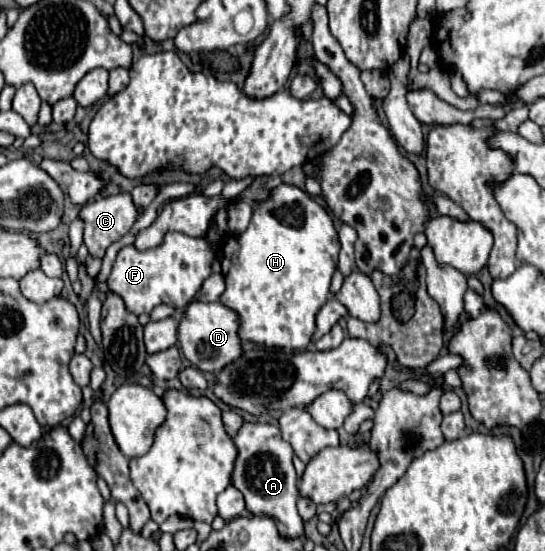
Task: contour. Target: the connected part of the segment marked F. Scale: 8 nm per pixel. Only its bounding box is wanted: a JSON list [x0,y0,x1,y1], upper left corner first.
[107,232,219,316]

